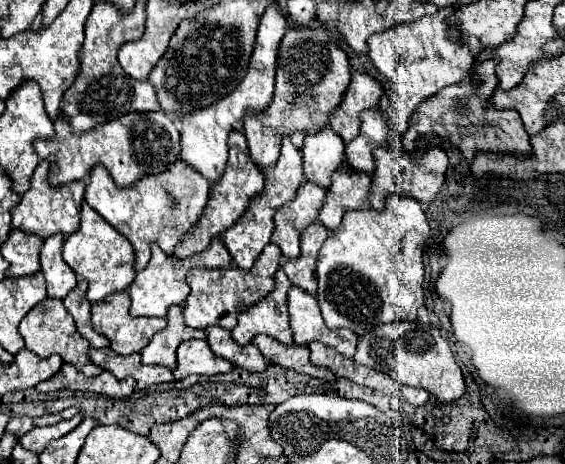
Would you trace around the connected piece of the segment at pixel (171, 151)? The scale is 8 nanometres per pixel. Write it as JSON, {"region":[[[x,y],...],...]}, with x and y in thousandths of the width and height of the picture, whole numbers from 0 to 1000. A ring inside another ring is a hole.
{"region":[[[232,241],[196,263],[186,263],[150,289],[129,289],[115,267],[119,267],[115,254],[104,250],[94,263],[97,297],[80,306],[65,302],[58,310],[69,341],[90,353],[87,362],[90,401],[112,401],[122,392],[154,388],[161,366],[179,353],[189,362],[189,371],[196,375],[207,401],[228,405],[253,379],[285,375],[317,341],[320,328],[317,280],[306,267],[306,259],[288,241]]]}

